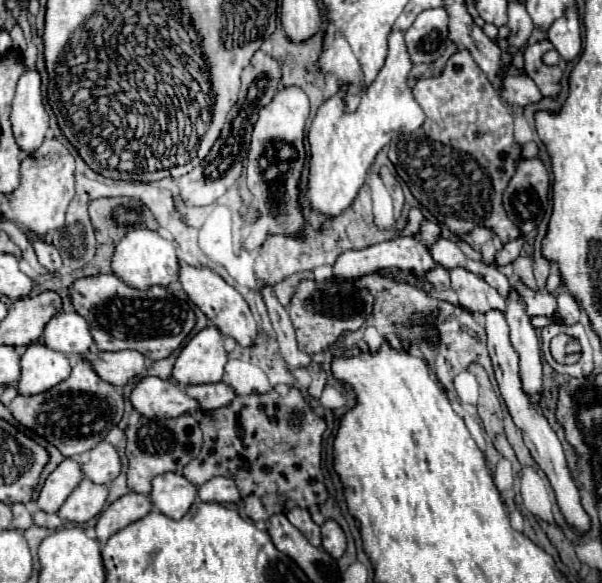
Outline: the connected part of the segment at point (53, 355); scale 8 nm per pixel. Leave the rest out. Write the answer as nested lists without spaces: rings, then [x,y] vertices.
[[[29,344],[21,356],[21,378],[17,392],[31,396],[45,392],[71,374],[71,362],[65,354],[47,348],[45,344]]]

